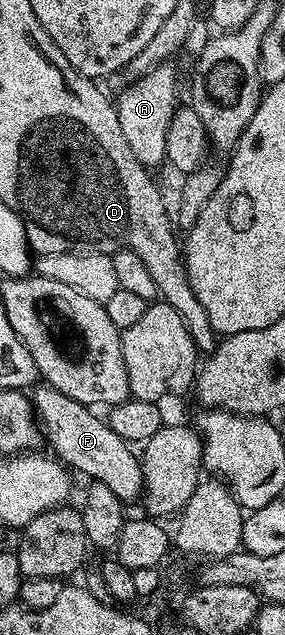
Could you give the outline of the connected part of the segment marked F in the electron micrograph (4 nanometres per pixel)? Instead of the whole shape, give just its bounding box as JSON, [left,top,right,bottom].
[33,383,143,503]

